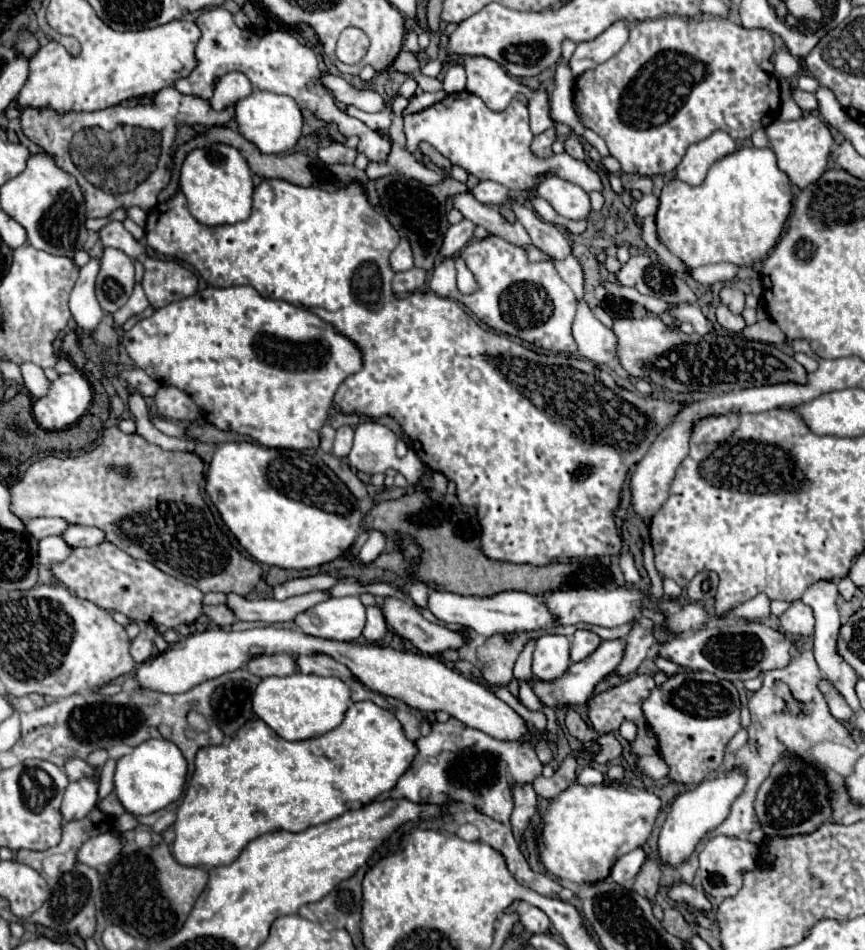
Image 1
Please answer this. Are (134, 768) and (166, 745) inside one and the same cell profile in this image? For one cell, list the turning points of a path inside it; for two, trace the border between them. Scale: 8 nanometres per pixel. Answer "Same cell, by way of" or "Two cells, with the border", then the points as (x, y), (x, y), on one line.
Same cell, by way of (149, 755)

